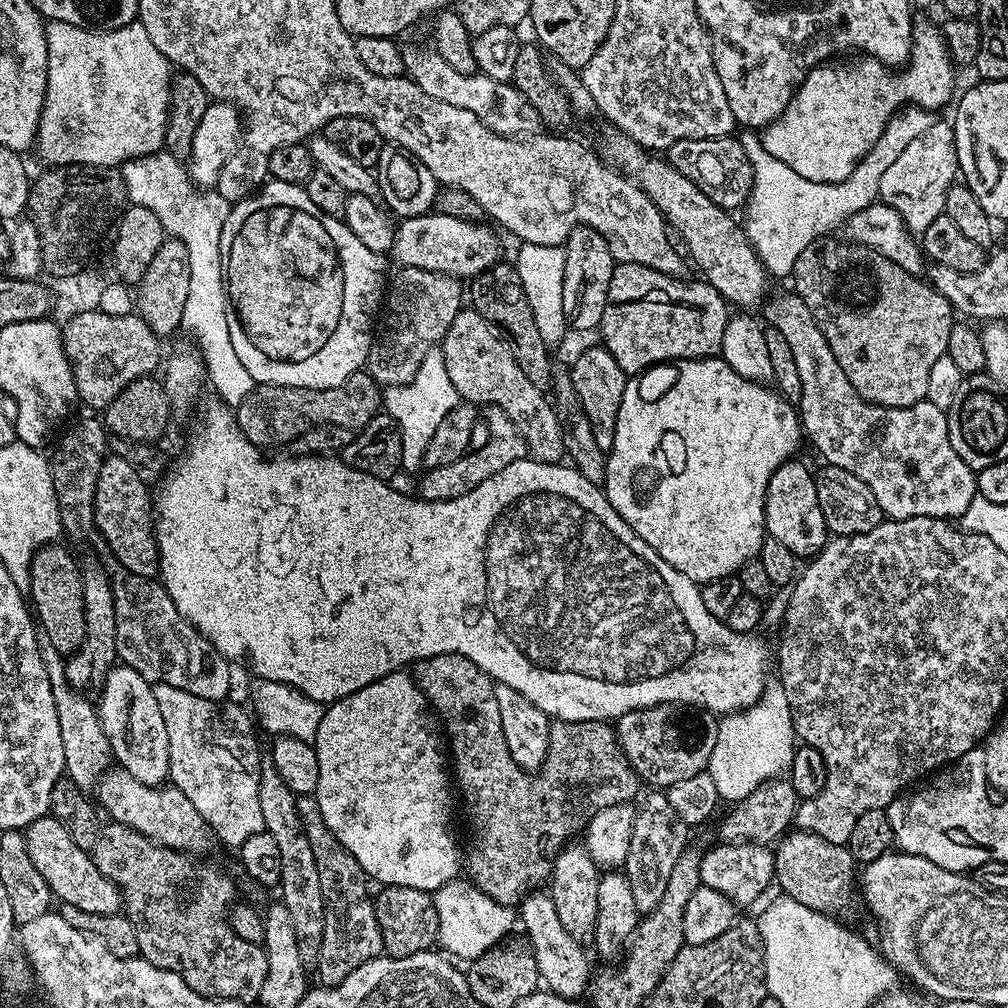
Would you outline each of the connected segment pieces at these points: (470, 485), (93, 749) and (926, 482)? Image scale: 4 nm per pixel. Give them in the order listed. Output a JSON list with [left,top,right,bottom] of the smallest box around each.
[[419,407,528,500],[40,642,112,790],[763,290,978,520]]

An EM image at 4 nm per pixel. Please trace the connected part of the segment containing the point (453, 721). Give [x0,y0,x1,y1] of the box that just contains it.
[414,654,642,906]

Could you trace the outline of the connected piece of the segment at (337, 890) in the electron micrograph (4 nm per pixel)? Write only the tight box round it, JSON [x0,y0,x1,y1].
[296,795,384,986]

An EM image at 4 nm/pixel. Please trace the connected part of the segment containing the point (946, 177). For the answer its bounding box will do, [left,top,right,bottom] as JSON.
[879,119,959,234]

